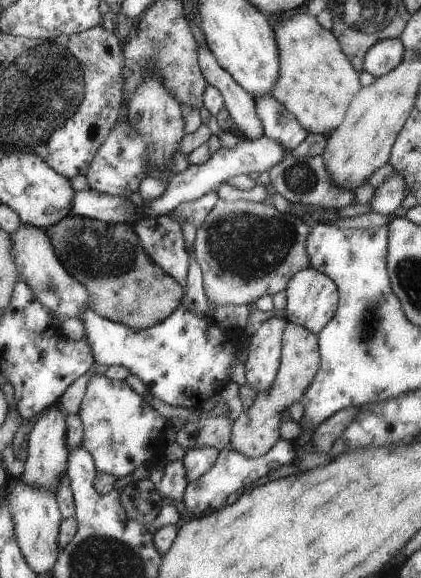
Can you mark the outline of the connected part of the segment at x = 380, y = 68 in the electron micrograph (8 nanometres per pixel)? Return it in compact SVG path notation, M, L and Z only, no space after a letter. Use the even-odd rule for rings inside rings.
M382 39L365 54L363 70L374 78L381 77L400 64L405 49L398 39Z

